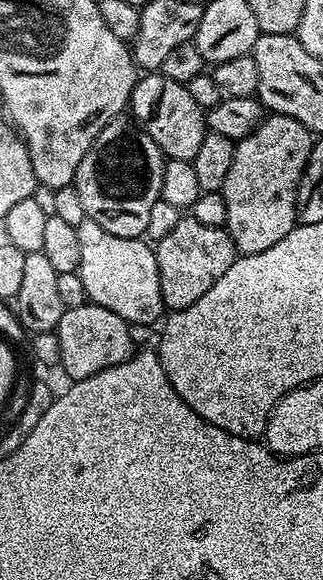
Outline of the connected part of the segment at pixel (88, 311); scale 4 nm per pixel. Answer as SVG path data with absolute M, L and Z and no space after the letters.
M86 301L78 307L66 307L55 334L59 337L60 370L65 370L70 380L86 379L103 369L111 369L135 354L131 325L119 313L103 309L98 303Z

